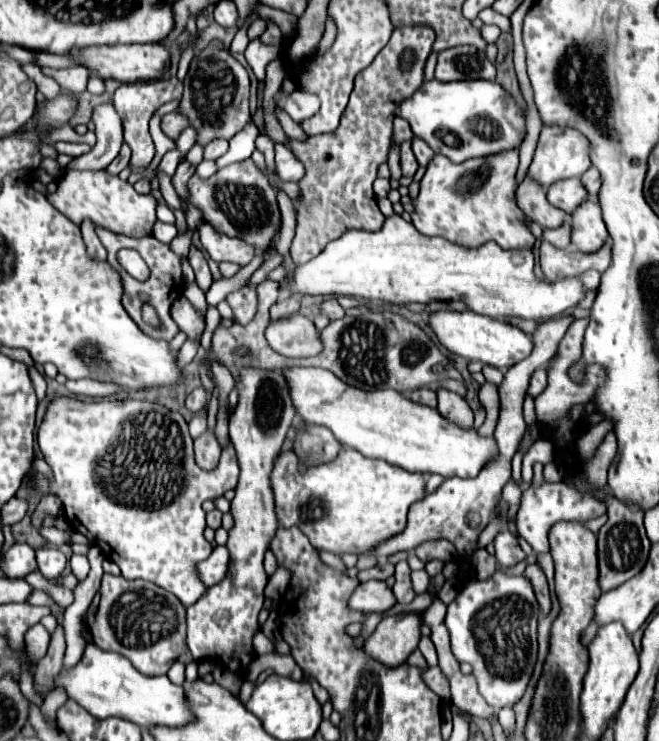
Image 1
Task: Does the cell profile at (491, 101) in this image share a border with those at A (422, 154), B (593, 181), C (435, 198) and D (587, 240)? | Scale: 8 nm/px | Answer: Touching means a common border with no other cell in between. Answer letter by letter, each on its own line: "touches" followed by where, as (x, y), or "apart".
A: touches (425, 142)
B: apart
C: touches (475, 157)
D: apart

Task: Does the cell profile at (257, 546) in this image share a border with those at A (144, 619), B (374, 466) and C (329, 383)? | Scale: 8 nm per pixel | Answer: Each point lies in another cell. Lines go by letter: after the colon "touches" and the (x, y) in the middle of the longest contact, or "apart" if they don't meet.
A: touches (185, 635)
B: touches (271, 488)
C: touches (290, 393)

